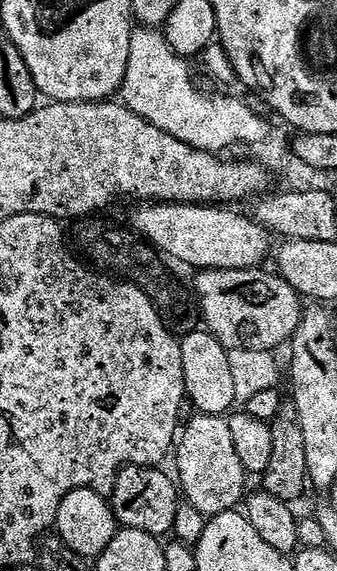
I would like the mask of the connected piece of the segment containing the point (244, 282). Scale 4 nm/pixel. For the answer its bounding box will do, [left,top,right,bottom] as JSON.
[195,270,304,351]

